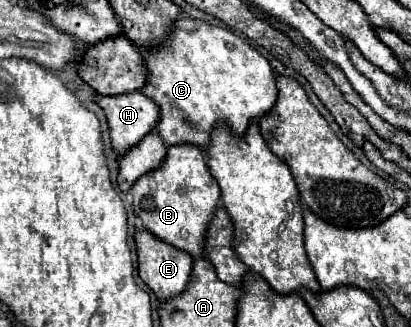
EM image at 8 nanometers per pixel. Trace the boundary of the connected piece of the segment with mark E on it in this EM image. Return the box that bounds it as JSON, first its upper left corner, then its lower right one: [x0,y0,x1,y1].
[136,229,192,303]

